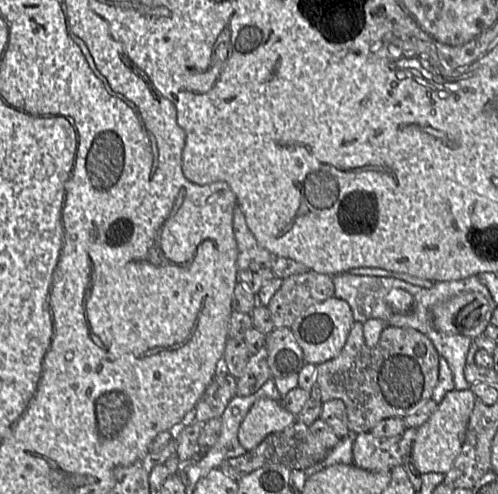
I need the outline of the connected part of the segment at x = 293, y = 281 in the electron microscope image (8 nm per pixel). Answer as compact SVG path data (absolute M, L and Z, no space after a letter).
M308 270L283 279L267 305L274 328L290 328L307 308L333 296L330 275Z

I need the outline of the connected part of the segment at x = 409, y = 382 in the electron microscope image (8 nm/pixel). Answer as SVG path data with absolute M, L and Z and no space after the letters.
M354 322L346 343L337 357L316 365L316 376L310 397L325 403L342 400L347 410L350 434L369 432L378 422L387 418L406 417L416 412L432 397L438 383L440 355L431 340L413 328L387 326L375 347L365 343L363 323Z

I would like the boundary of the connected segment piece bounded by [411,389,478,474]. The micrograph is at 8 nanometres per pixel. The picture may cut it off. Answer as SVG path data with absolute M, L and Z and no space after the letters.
M454 389L447 392L430 418L417 429L411 456L421 474L430 472L446 474L451 469L461 451L476 399L478 398L470 389Z

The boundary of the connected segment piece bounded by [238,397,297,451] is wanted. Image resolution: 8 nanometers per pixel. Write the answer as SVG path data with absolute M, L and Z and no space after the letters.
M259 398L241 422L238 440L247 451L252 450L267 435L285 429L296 420L297 416L284 409L281 402Z

